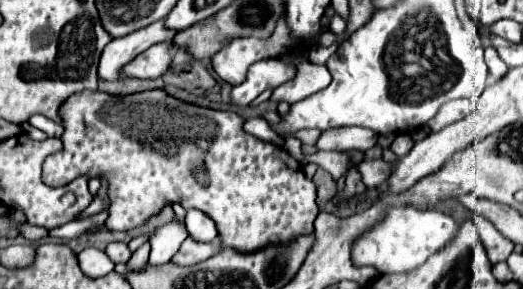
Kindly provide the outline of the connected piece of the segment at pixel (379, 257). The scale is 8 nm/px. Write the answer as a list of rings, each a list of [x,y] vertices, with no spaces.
[[[389,209],[389,217],[363,233],[353,243],[353,263],[371,265],[379,273],[411,273],[423,265],[433,253],[447,247],[461,229],[461,223],[443,211]]]

